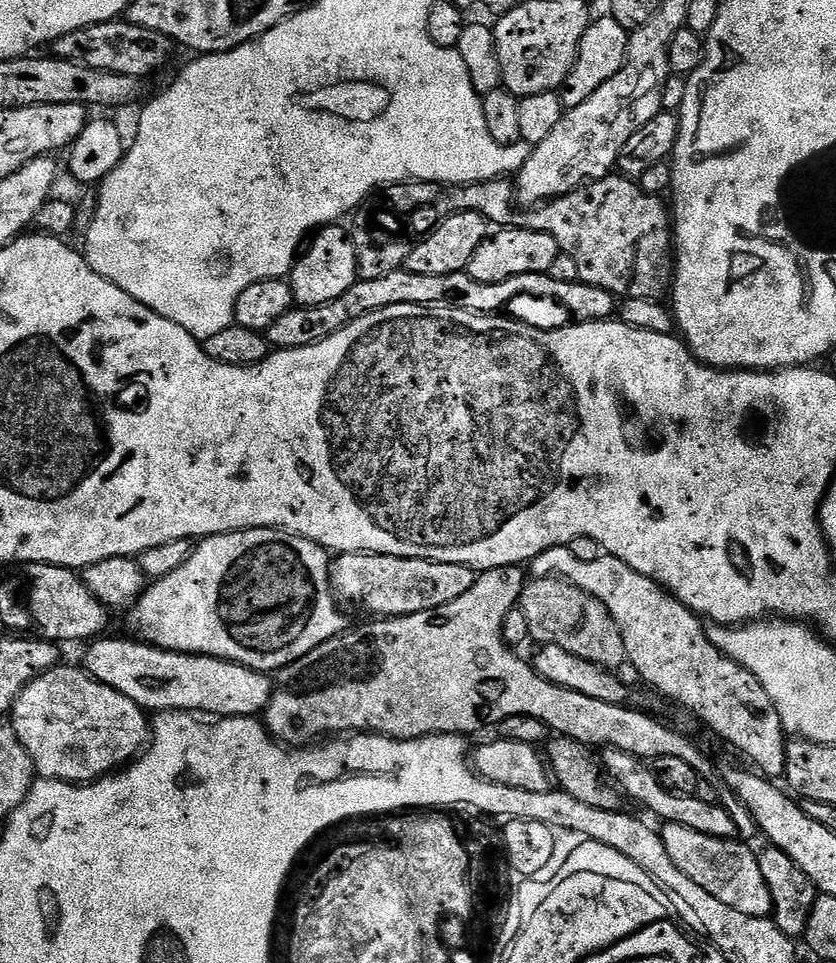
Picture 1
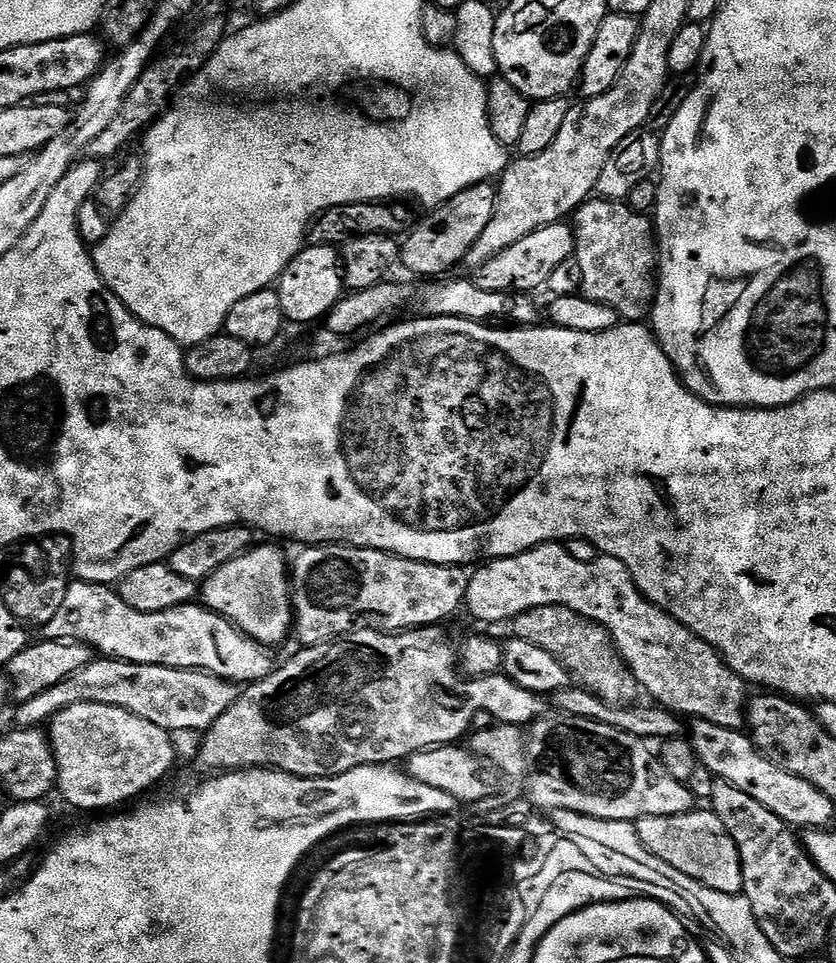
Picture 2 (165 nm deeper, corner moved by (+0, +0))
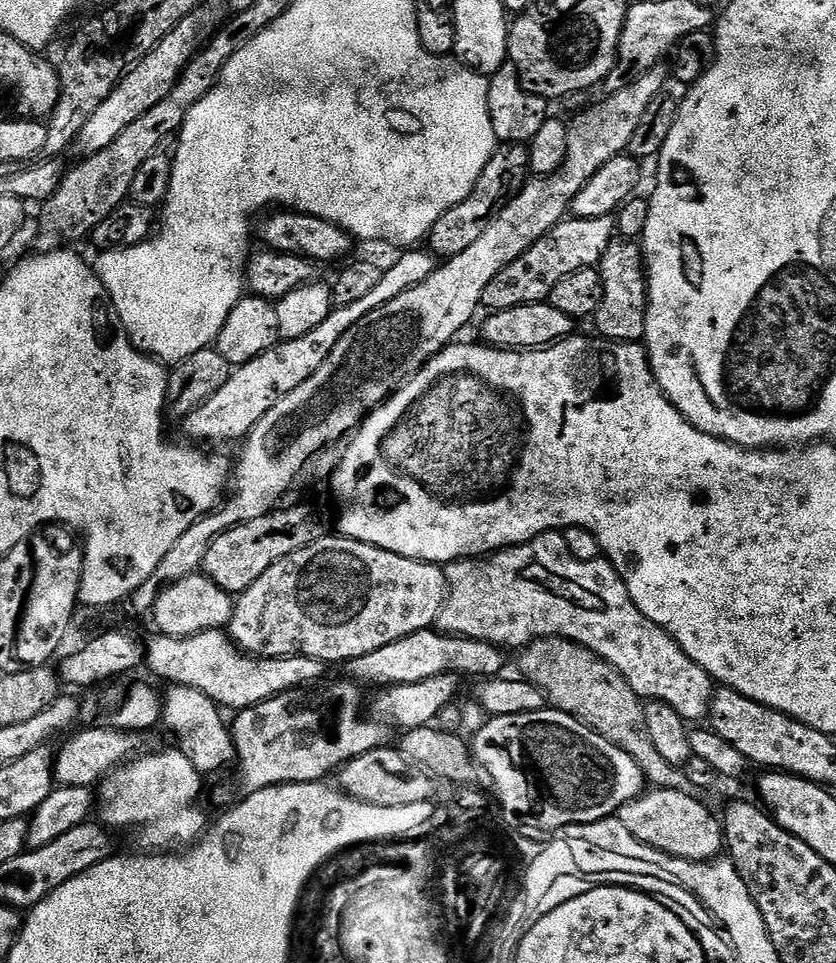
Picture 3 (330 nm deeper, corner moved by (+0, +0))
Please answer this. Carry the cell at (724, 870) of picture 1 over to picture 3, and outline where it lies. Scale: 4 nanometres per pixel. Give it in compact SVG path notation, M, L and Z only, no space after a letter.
M652 788L636 800L626 802L626 806L619 810L618 819L634 838L638 838L638 842L649 844L668 856L711 862L725 851L724 826L717 813L715 816L692 795L691 791L680 792L677 788Z

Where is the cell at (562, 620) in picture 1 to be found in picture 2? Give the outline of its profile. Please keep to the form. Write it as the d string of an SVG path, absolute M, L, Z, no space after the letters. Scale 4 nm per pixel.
M538 606L517 616L511 621L510 628L515 639L534 642L534 646L542 646L542 650L554 654L579 687L588 689L606 703L632 706L642 696L636 675L617 650L612 635L597 620L586 618L566 606Z

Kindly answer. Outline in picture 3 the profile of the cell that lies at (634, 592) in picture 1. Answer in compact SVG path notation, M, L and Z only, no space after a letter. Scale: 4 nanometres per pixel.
M563 531L544 532L524 544L502 548L483 558L455 561L447 565L446 571L448 597L444 599L444 608L435 623L439 631L447 632L449 636L490 642L505 650L523 650L536 640L561 636L586 646L610 666L617 668L641 701L666 702L666 706L674 706L674 710L678 710L678 714L689 722L700 722L707 717L714 691L712 677L702 670L702 666L698 666L698 662L687 656L673 636L650 622L650 618L646 618L646 614L634 606L630 590L626 590L626 582L607 558L594 562L574 558L574 554L570 554L570 546L566 546Z

